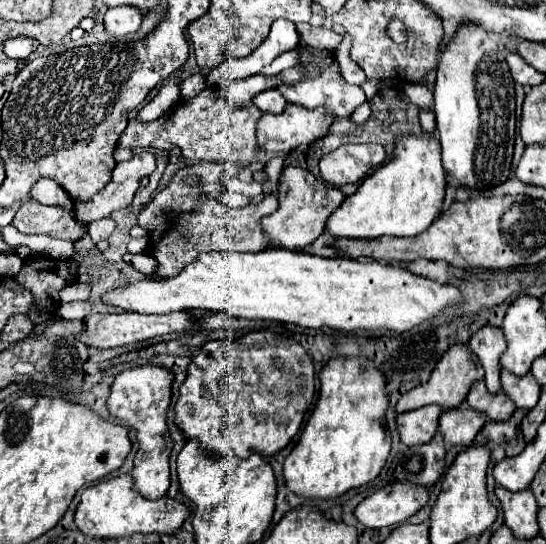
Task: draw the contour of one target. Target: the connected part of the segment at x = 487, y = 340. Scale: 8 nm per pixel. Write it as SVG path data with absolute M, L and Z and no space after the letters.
M483 327L479 329L473 339L469 341L469 349L477 355L479 363L485 369L485 383L491 395L501 391L499 373L501 373L501 355L505 353L505 337L503 331L497 327Z

